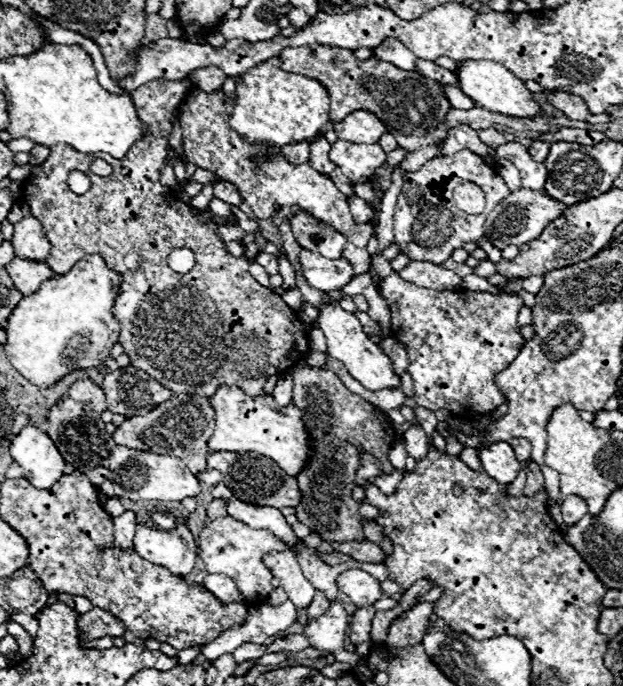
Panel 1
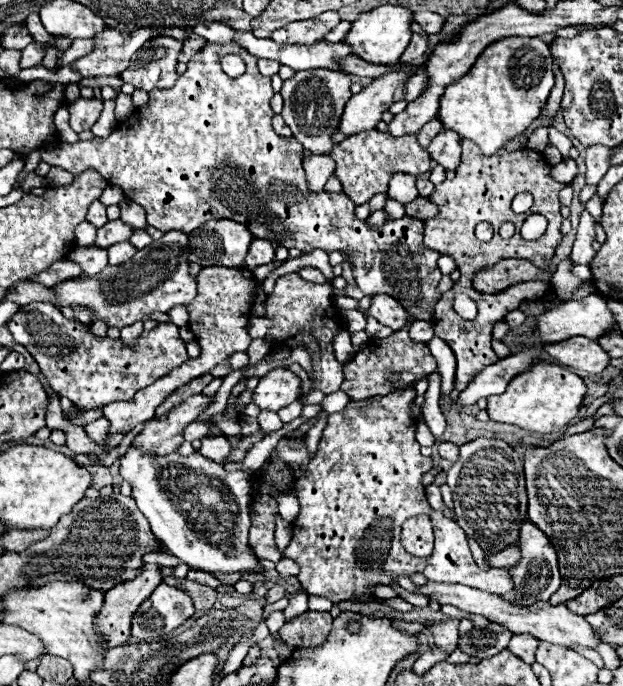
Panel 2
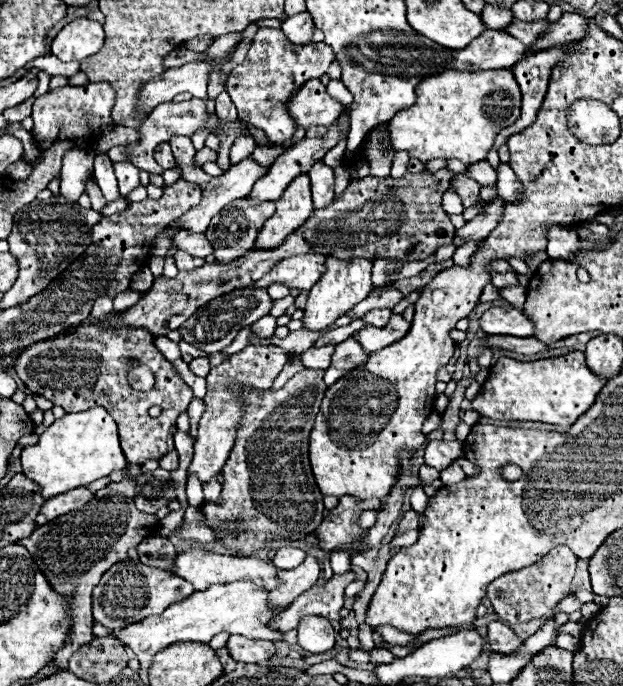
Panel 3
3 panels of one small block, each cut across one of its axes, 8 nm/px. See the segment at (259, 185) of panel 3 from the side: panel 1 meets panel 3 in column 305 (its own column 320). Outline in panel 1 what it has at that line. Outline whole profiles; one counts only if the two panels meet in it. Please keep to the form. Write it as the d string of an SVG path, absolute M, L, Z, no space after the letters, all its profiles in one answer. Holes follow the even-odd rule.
M318 138L318 142L310 144L310 160L308 160L308 164L314 170L318 170L320 174L324 174L324 176L328 176L336 168L334 162L330 162L330 158L328 158L328 150L330 150L330 142L326 138Z

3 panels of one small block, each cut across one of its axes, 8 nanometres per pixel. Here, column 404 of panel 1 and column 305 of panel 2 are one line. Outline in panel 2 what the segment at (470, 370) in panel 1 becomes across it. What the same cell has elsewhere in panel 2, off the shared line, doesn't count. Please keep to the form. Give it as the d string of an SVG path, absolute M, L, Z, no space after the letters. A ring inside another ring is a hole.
M296 272L280 276L276 280L274 290L268 294L264 302L264 318L272 320L268 328L266 340L276 346L286 346L288 350L304 346L312 358L312 384L314 390L324 392L324 396L338 392L344 382L342 364L334 358L334 336L344 330L342 314L332 304L332 288L330 284L312 284L302 280Z

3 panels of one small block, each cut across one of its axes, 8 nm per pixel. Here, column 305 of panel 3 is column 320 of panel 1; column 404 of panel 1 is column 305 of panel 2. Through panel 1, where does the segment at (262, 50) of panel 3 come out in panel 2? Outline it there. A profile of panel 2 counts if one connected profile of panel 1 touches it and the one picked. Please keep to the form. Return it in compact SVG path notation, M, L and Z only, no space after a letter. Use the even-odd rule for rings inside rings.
M304 70L296 72L294 78L284 80L280 94L284 96L282 118L290 126L294 138L316 156L326 156L334 150L336 142L332 136L340 128L340 118L346 102L350 100L350 78L344 72L334 70Z

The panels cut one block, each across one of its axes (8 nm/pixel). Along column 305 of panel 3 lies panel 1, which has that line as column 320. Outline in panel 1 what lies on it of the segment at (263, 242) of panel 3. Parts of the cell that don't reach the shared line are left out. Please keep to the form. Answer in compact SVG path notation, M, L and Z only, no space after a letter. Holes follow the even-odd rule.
M200 90L190 92L186 102L182 102L182 106L180 106L180 124L182 124L182 140L184 140L186 158L190 162L194 162L196 166L216 172L220 178L238 186L244 202L252 208L256 218L272 218L276 208L282 208L282 206L294 208L296 206L300 210L308 210L314 218L318 218L318 222L326 222L328 226L334 226L334 230L338 230L340 234L346 234L346 246L344 246L342 256L346 256L346 260L350 262L354 276L368 272L370 260L368 260L366 244L370 240L372 226L370 224L358 226L352 220L346 196L342 192L338 192L338 188L334 186L334 182L328 176L318 174L308 164L294 166L294 164L288 164L282 156L276 156L272 162L260 164L260 166L250 162L248 160L250 154L262 154L262 152L274 150L274 148L244 144L242 138L228 126L232 108L234 108L234 98L232 98L232 102L224 104L222 90L214 92L214 94L204 94Z

